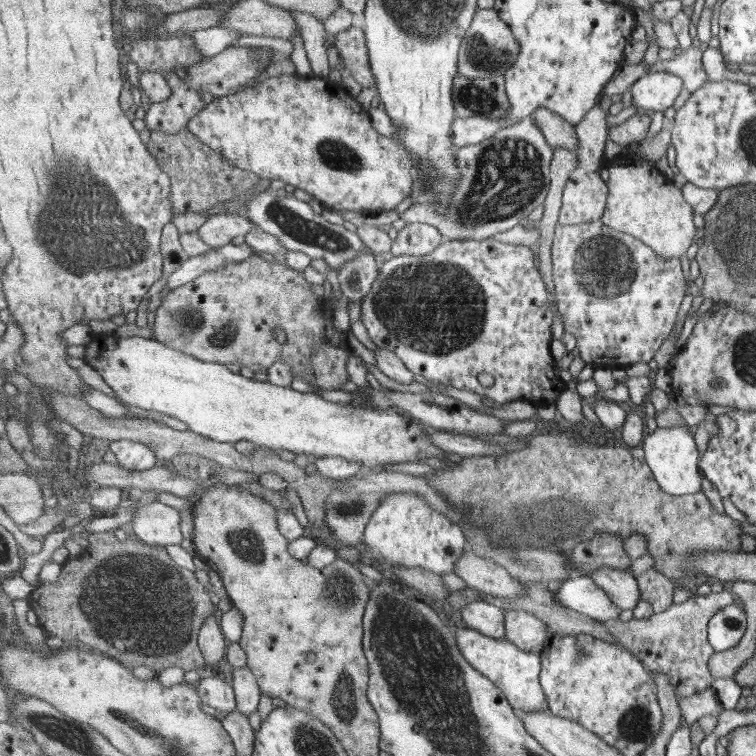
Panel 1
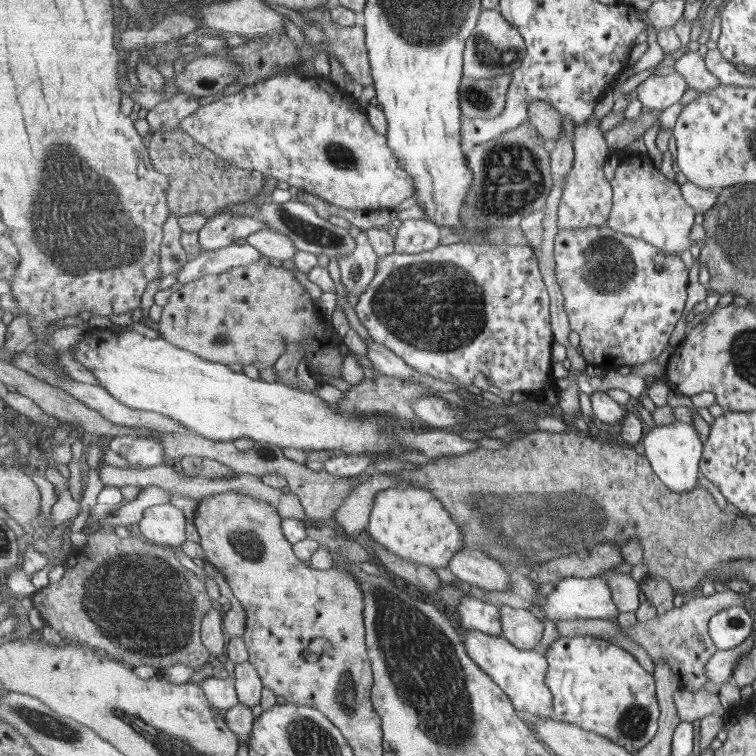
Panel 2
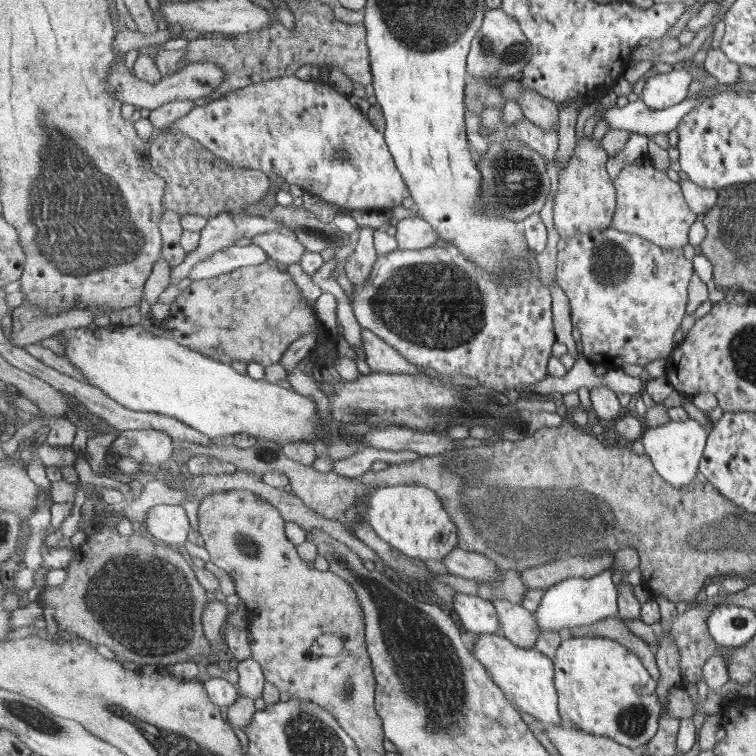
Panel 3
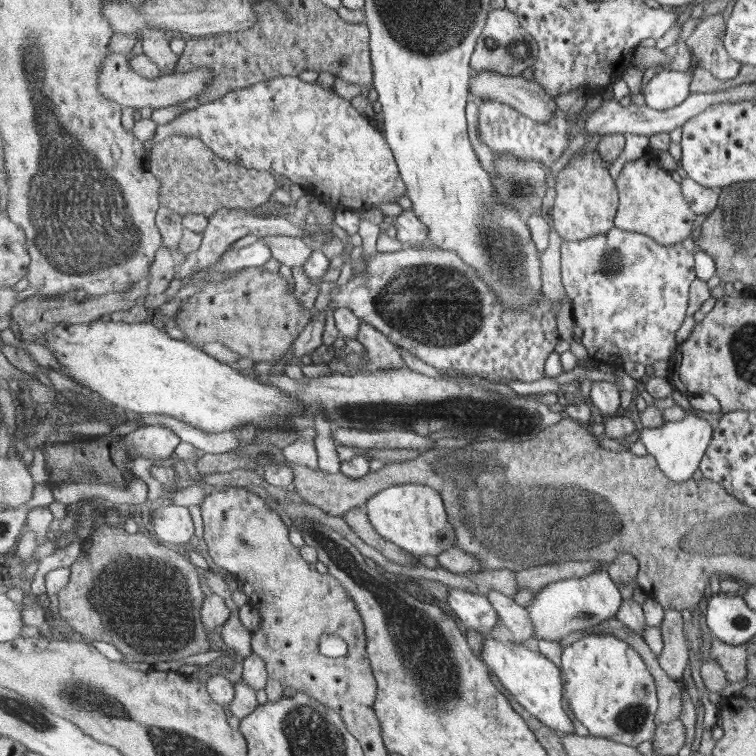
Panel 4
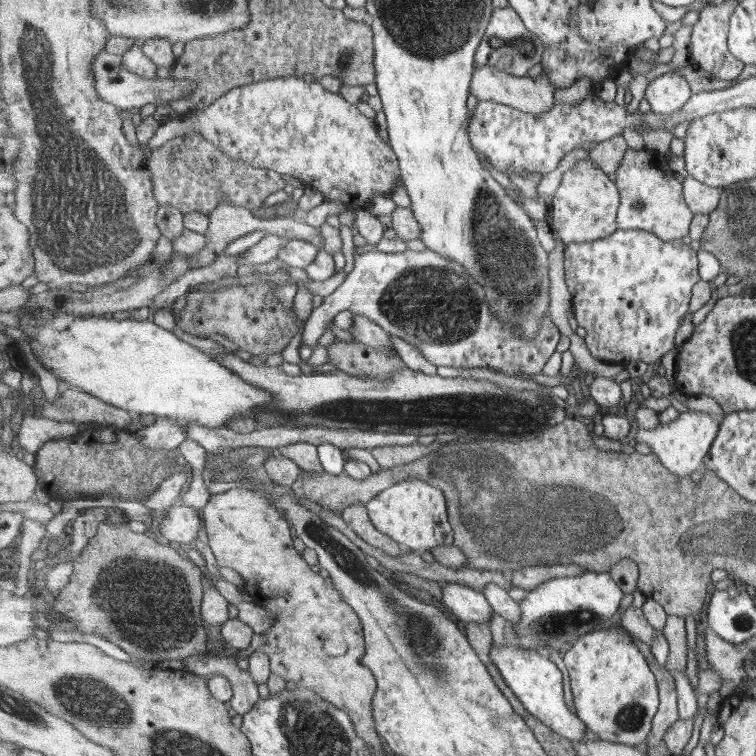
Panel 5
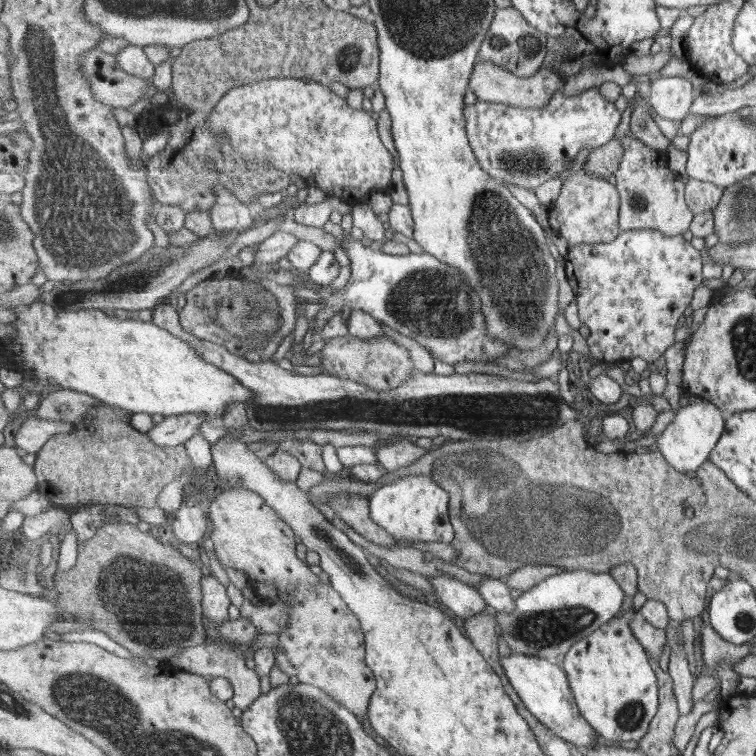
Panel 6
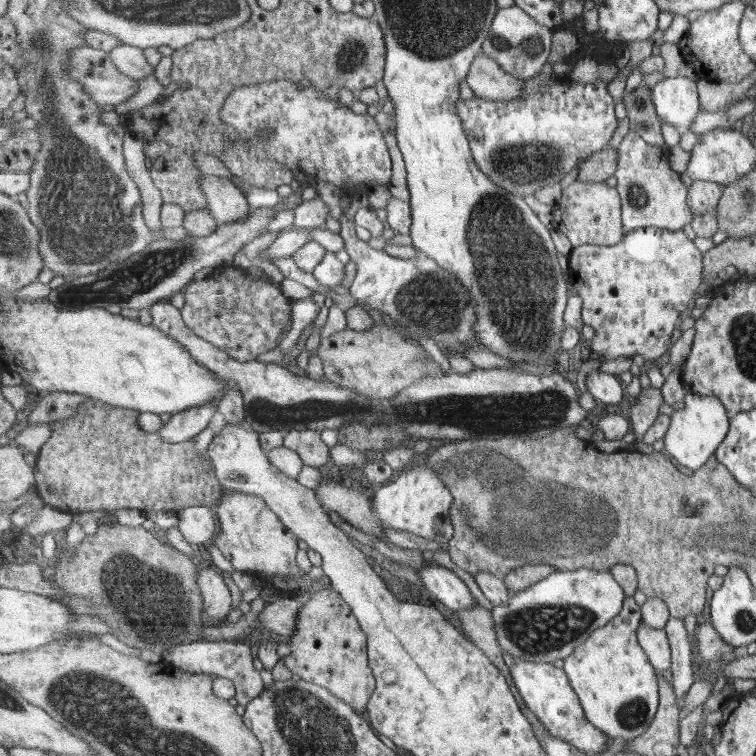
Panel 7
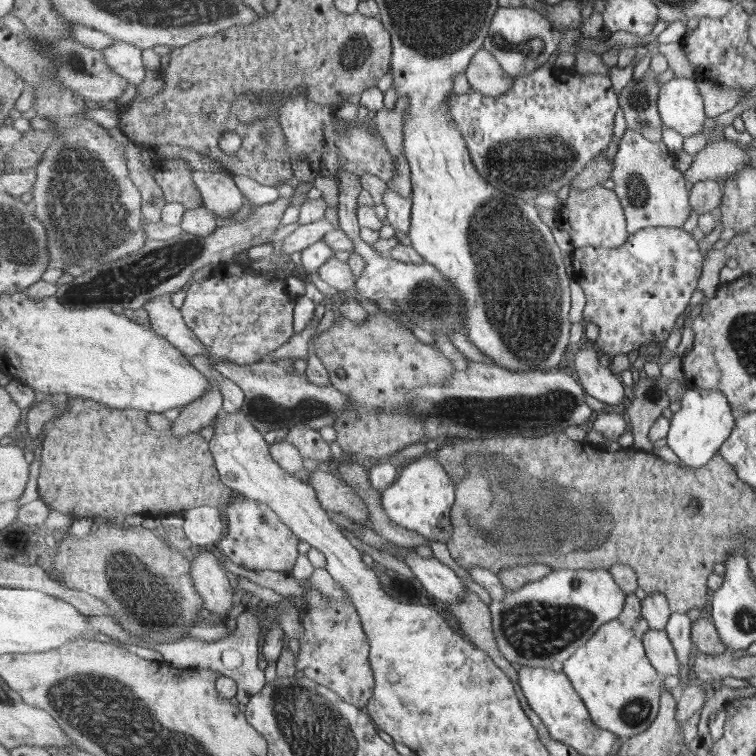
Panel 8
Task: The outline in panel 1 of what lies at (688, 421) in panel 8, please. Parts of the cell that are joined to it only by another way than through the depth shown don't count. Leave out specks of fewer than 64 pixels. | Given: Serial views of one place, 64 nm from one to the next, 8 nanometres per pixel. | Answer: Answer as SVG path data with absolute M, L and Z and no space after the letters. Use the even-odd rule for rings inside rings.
M658 427L646 435L643 442L645 459L652 468L659 484L672 495L683 496L701 492L701 474L699 473L702 453L696 436L687 427Z

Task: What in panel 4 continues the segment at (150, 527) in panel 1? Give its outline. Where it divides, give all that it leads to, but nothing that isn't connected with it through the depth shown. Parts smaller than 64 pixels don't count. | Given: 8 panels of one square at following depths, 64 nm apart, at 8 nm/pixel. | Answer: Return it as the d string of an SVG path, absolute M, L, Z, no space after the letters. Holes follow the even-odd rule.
M164 503L152 508L154 537L170 546L185 546L195 534L195 522L189 508Z

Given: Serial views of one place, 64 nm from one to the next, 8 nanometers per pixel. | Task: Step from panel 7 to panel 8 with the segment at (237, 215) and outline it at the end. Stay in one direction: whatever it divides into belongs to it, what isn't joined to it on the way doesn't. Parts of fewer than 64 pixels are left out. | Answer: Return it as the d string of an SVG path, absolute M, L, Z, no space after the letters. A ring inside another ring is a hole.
M202 170L191 172L203 200L203 207L211 210L220 222L230 219L244 204L245 197L233 180L233 173Z

